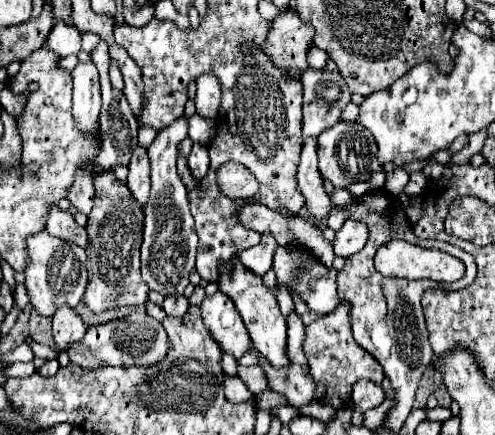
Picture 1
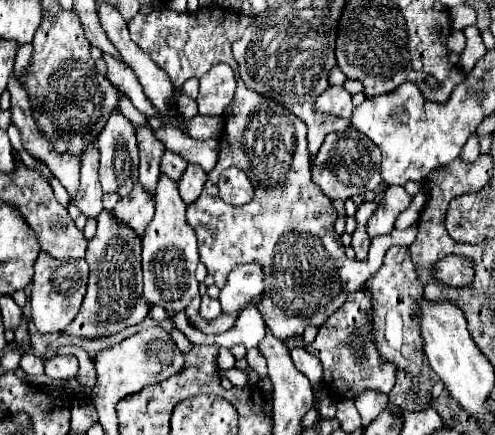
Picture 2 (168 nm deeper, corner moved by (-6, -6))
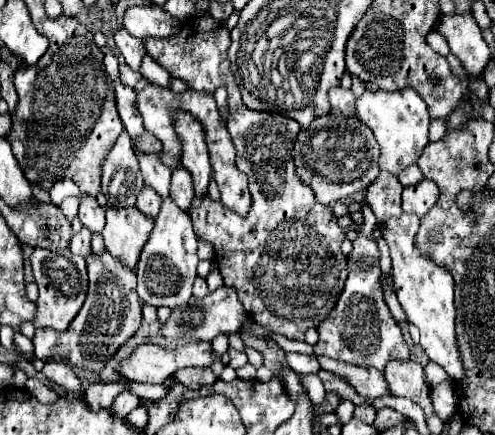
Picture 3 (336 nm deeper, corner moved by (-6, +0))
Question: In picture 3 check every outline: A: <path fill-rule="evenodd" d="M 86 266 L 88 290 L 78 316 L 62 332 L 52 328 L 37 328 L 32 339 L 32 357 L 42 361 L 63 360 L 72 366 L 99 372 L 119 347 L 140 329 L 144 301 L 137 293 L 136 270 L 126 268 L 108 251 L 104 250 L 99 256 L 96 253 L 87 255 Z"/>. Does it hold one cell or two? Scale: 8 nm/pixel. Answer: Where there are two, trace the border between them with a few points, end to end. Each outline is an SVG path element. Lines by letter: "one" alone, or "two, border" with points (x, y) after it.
A: one

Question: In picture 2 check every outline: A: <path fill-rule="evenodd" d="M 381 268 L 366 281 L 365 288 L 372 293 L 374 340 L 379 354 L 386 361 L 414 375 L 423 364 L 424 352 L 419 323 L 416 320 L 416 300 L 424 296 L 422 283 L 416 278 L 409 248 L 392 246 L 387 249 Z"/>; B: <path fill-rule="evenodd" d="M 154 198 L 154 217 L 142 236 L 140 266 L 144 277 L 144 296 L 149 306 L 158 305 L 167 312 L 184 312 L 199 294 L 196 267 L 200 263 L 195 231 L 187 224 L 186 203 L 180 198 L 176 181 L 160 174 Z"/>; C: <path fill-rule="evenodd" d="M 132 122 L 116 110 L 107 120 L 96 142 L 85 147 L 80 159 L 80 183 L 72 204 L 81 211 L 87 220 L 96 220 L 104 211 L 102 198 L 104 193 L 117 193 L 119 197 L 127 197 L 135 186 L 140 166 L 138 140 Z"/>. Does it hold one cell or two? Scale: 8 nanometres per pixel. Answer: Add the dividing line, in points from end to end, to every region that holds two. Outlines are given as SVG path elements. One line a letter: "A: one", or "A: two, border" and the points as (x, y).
A: one
B: one
C: two, border (97, 141), (97, 147), (100, 152), (97, 177), (103, 193)

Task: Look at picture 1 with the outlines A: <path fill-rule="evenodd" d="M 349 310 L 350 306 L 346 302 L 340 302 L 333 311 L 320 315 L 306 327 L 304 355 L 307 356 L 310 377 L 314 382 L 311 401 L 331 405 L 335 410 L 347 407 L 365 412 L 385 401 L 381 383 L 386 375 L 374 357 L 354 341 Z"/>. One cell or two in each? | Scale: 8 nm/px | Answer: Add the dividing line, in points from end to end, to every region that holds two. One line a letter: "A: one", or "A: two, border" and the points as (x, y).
A: two, border (380, 384), (372, 380), (360, 379), (351, 389), (350, 407)

